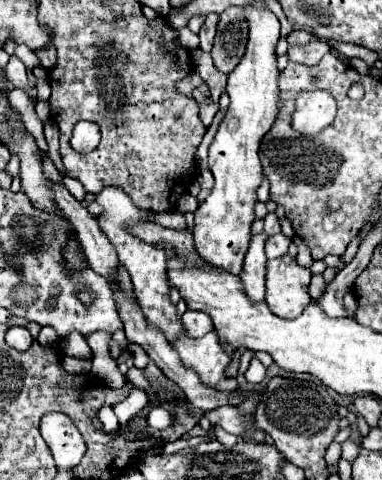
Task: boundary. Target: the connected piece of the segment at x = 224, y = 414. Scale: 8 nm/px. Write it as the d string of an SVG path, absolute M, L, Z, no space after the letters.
M221 407L209 413L203 413L203 417L209 417L209 421L213 425L221 425L227 433L235 435L235 437L245 437L245 433L249 431L245 427L245 413L241 413L237 407Z

